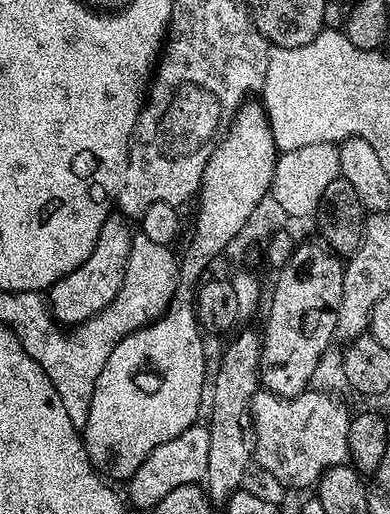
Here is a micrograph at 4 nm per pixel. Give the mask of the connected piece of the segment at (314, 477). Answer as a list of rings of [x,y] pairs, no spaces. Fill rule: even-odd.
[[[259,389],[254,393],[249,406],[249,417],[253,442],[255,444],[256,466],[267,469],[267,473],[279,477],[279,481],[286,489],[293,487],[312,488],[323,477],[323,473],[332,467],[339,467],[349,463],[349,450],[347,449],[347,429],[351,418],[350,412],[345,412],[341,403],[336,403],[329,395],[321,391],[310,389],[293,399],[284,399],[271,392]]]

